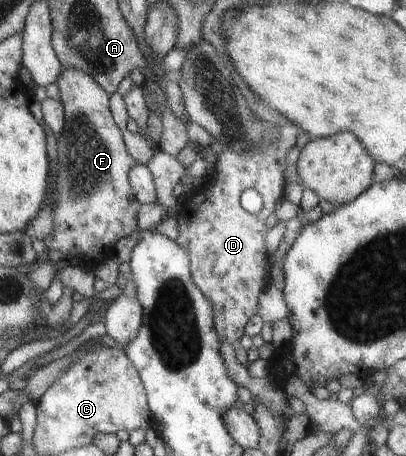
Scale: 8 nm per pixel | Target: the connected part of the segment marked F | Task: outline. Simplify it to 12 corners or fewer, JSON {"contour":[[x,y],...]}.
{"contour":[[92,76],[57,85],[56,226],[42,238],[94,271],[137,229],[136,162]]}

